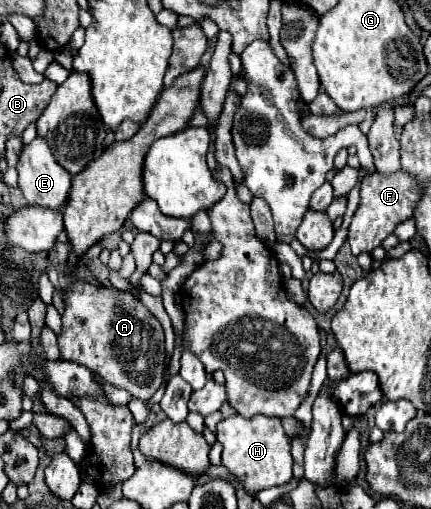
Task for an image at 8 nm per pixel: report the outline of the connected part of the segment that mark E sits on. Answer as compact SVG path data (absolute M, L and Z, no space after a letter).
M36 136L30 144L22 146L16 170L18 170L18 188L22 190L28 204L62 208L64 202L68 200L72 176L66 174L66 170L62 170L62 166L58 166L58 162L54 162L54 156L50 154L50 146L46 146L46 142L42 142L42 138Z

